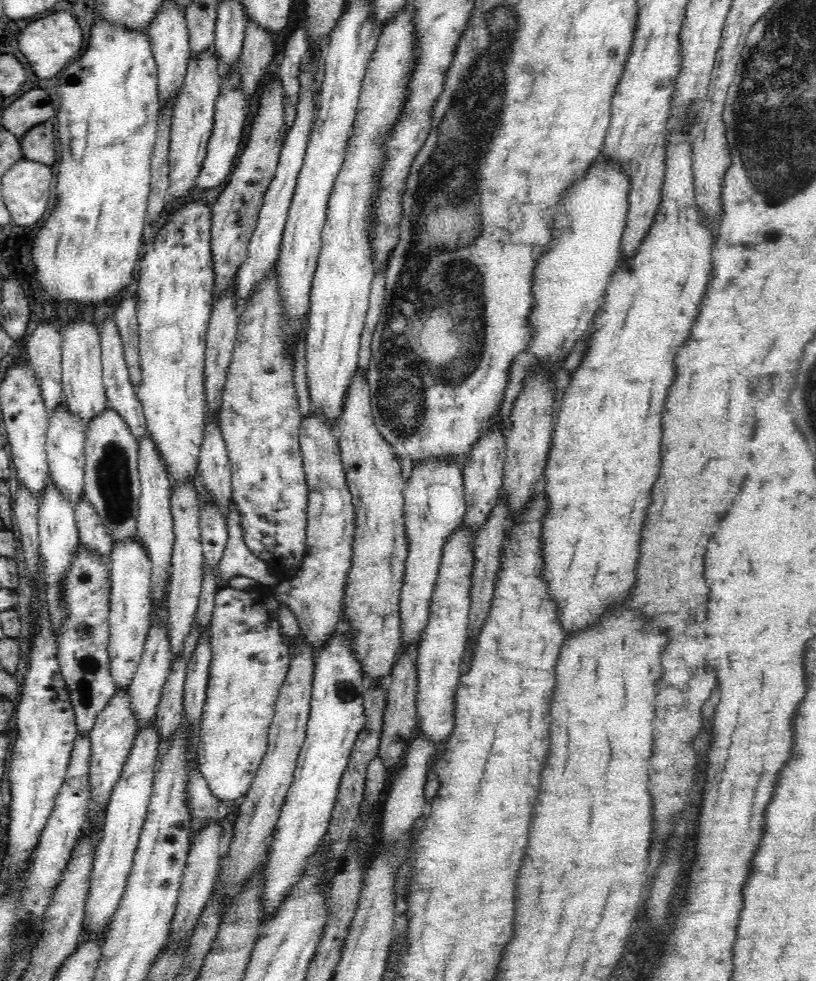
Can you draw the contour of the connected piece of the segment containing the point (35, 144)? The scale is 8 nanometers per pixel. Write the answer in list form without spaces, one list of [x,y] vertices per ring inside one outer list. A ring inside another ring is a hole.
[[[50,119],[30,128],[21,136],[20,145],[25,160],[46,164],[51,168],[55,166],[58,141]]]

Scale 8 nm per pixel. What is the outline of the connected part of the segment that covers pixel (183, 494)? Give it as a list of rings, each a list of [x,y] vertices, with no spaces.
[[[178,484],[170,492],[170,510],[174,519],[174,544],[171,562],[171,579],[167,589],[168,639],[170,639],[171,662],[183,654],[186,636],[190,634],[199,605],[199,594],[203,581],[203,548],[200,532],[201,498],[193,484]]]

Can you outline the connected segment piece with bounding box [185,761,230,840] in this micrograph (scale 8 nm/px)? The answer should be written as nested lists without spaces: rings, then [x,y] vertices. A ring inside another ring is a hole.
[[[196,761],[189,764],[187,770],[187,782],[185,791],[187,796],[187,806],[191,818],[191,840],[196,838],[196,834],[210,822],[220,822],[224,820],[230,810],[228,806],[218,800],[207,785],[207,780],[196,765]]]

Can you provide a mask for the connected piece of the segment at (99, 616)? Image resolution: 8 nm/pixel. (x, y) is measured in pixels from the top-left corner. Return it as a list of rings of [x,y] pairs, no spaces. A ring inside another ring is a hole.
[[[78,542],[72,568],[64,578],[64,602],[68,603],[69,617],[62,622],[65,632],[58,638],[57,658],[73,704],[77,736],[86,736],[87,740],[98,714],[106,708],[115,693],[110,677],[110,659],[106,651],[107,643],[110,642],[110,626],[107,625],[110,593],[108,560],[99,554],[91,554]]]

